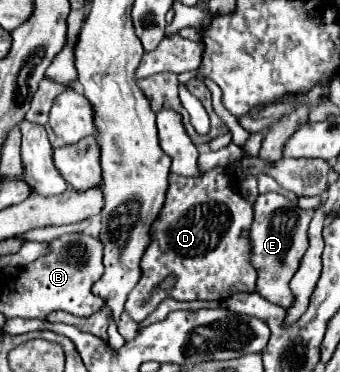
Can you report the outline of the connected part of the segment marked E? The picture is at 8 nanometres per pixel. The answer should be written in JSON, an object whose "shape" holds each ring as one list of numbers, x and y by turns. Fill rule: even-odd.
{"shape":[[264,193,258,195,254,203,254,221,252,221,252,265,258,271,256,291,264,299,284,309,294,305,294,293,290,289,290,279,300,267,300,261,308,249,308,225,312,217,310,213,302,211,296,203,288,201,284,195,278,193]]}

